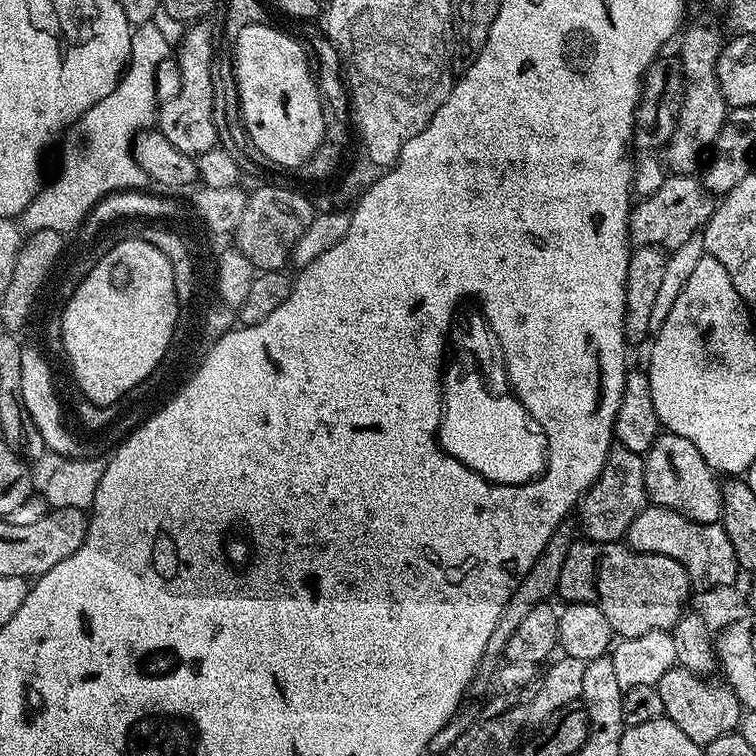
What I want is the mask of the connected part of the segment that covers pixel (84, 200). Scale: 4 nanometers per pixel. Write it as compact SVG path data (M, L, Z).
M138 24L132 29L128 67L120 81L90 110L69 124L60 148L60 173L45 183L36 197L24 207L18 223L25 233L54 230L74 233L100 200L112 193L140 190L149 183L148 173L134 155L134 141L141 132L151 129L158 116L154 74L158 62L169 59L170 45L153 24Z

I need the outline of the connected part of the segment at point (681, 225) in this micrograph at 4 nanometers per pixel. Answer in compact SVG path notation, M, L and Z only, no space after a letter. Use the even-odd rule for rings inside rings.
M672 174L662 182L658 194L643 197L628 215L628 234L633 245L655 244L665 250L682 246L697 235L712 217L713 193L692 174Z

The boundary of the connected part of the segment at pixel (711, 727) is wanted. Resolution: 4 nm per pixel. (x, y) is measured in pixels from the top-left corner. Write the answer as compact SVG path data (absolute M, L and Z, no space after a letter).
M677 666L666 670L666 674L662 674L660 681L655 684L658 694L662 694L664 716L672 720L674 726L678 726L678 730L682 730L682 734L686 734L686 738L690 738L690 742L701 746L714 742L714 738L722 738L735 733L740 727L742 715L740 699L734 694L734 690L728 687L727 683L715 684L716 682L715 679L696 676L690 670Z

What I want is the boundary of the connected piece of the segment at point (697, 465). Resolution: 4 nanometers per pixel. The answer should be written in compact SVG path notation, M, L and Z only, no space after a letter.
M664 430L657 436L654 446L643 453L644 481L649 501L653 505L669 508L699 524L717 523L724 515L724 493L717 473L698 454L698 446L690 438Z

